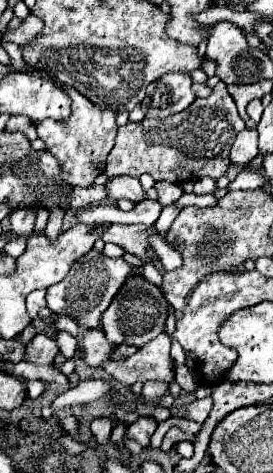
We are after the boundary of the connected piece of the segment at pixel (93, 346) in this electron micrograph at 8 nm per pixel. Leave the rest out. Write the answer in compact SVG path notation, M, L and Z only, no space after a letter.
M90 329L80 337L80 347L84 349L84 361L92 367L100 367L104 361L112 361L116 343L110 343L106 335L98 329Z

